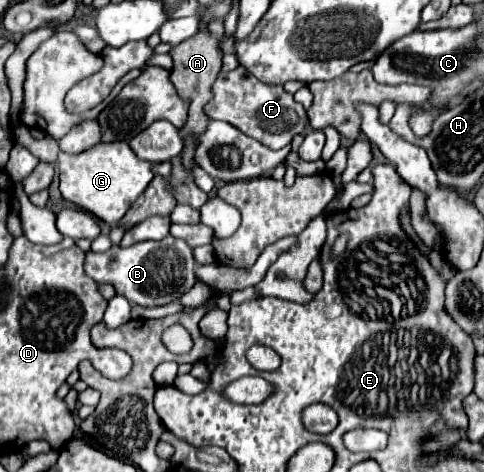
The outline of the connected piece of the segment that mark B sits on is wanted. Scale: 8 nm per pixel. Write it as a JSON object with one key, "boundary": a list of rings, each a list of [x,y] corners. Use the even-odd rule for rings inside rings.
{"boundary":[[[172,235],[160,241],[140,241],[130,247],[112,247],[106,253],[88,253],[86,255],[86,275],[96,279],[98,283],[114,285],[118,295],[124,295],[130,303],[142,307],[168,305],[178,301],[182,293],[186,293],[196,283],[196,261],[192,249],[182,243],[182,239],[174,239]]]}

